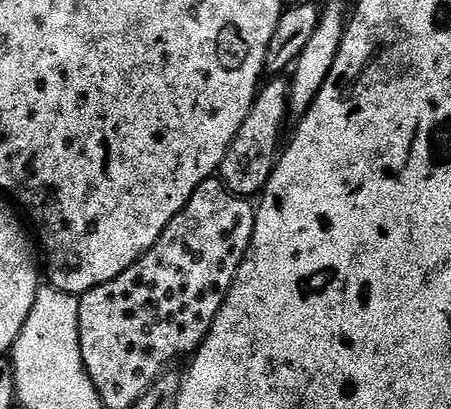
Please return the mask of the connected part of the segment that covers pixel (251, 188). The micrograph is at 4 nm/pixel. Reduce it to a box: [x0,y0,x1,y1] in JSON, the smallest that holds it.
[217,79,291,199]

